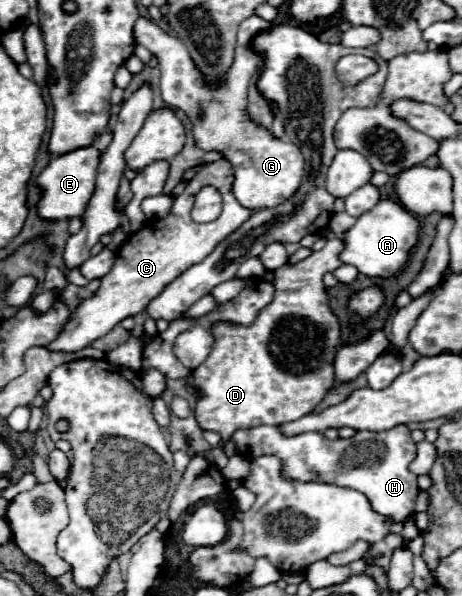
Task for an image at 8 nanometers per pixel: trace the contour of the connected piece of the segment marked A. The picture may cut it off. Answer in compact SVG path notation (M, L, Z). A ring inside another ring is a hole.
M381 200L373 210L359 216L355 226L345 234L345 248L341 252L341 262L355 266L365 276L389 278L395 276L407 262L411 248L419 236L417 218L393 200Z

